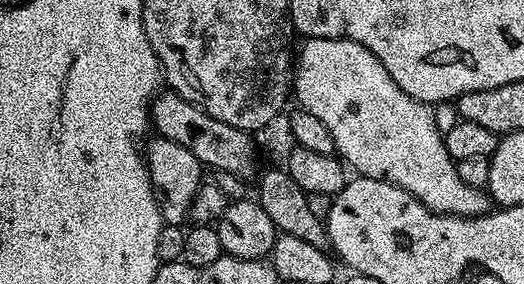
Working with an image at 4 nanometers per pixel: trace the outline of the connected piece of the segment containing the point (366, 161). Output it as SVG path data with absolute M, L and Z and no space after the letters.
M310 38L303 43L305 46L298 50L298 57L294 62L294 98L298 101L299 109L310 112L310 116L318 116L318 120L322 120L322 124L326 124L326 129L330 132L330 136L334 136L334 144L336 145L336 154L349 167L356 169L357 175L365 178L382 178L385 182L392 182L398 188L402 188L406 192L410 192L422 204L426 204L426 208L430 208L439 214L459 214L462 218L474 218L477 214L487 214L490 210L490 198L484 190L478 188L470 188L470 184L462 184L462 180L458 180L458 168L456 167L456 159L450 156L450 152L446 152L446 144L444 136L438 132L438 124L434 124L434 112L432 106L427 102L419 102L410 96L406 96L406 92L402 92L402 88L398 88L398 84L394 84L394 80L390 76L390 72L386 72L386 68L382 64L382 60L378 60L378 56L374 56L374 52L370 52L365 48L364 43L355 42L349 38Z

